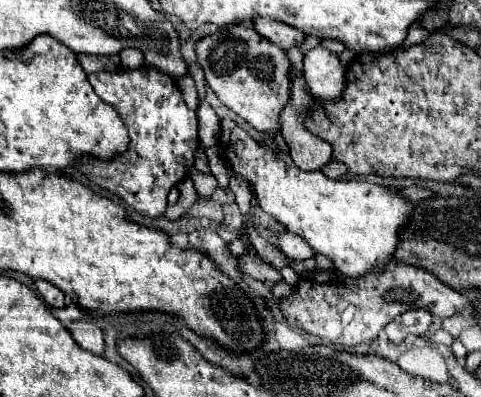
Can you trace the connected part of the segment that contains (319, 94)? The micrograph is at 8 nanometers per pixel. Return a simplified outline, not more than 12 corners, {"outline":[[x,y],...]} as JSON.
{"outline":[[321,46],[305,54],[303,74],[317,100],[337,100],[345,66]]}

